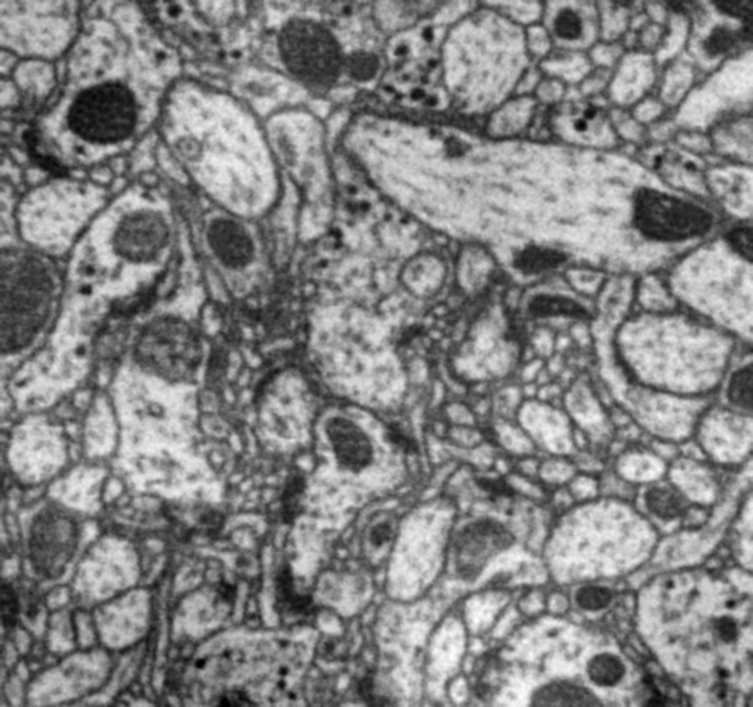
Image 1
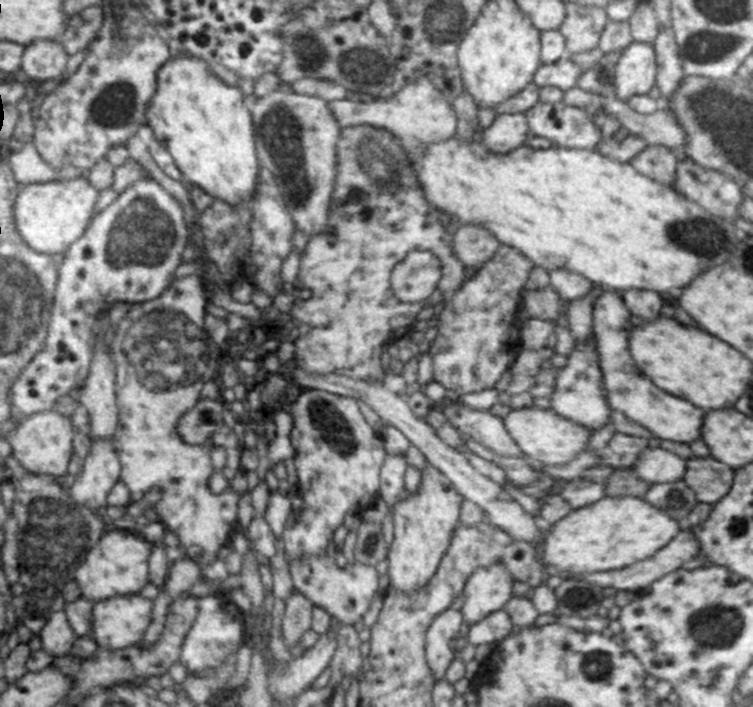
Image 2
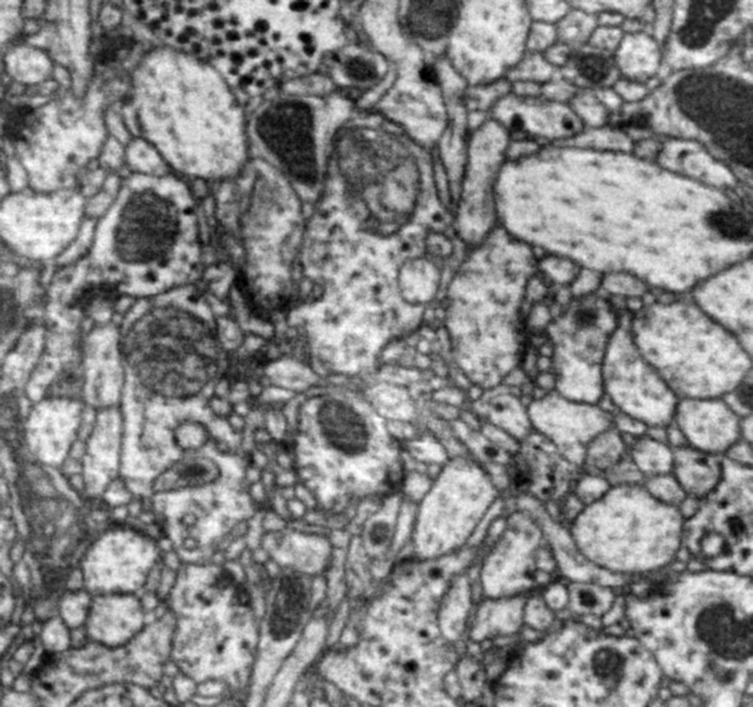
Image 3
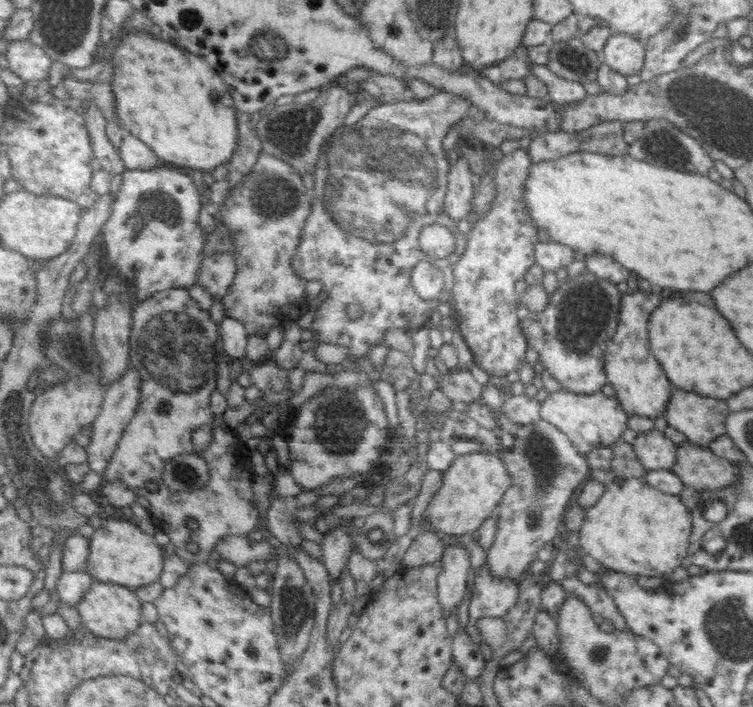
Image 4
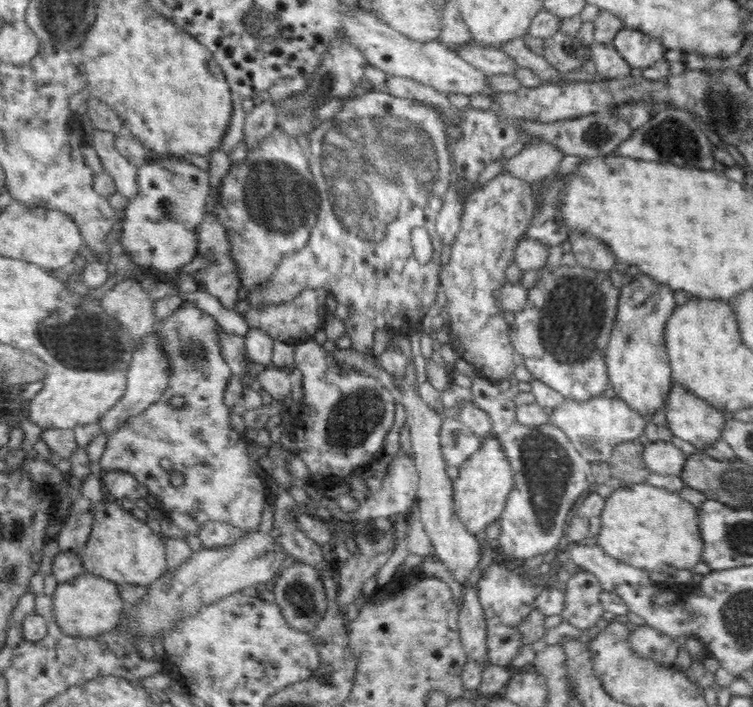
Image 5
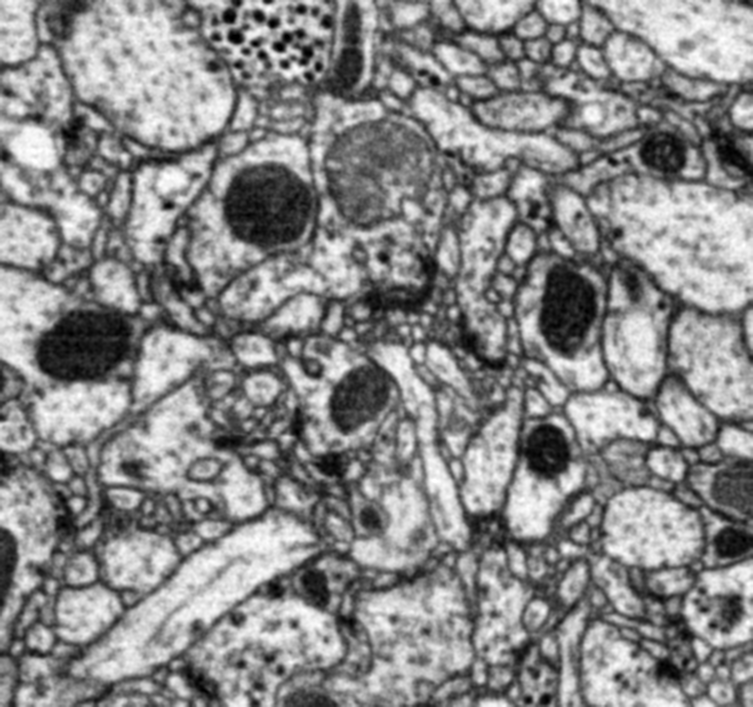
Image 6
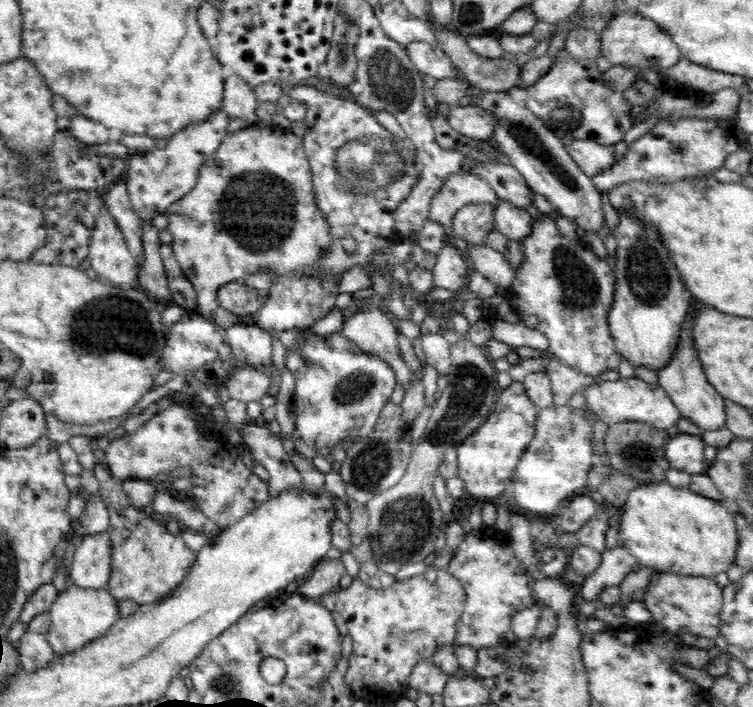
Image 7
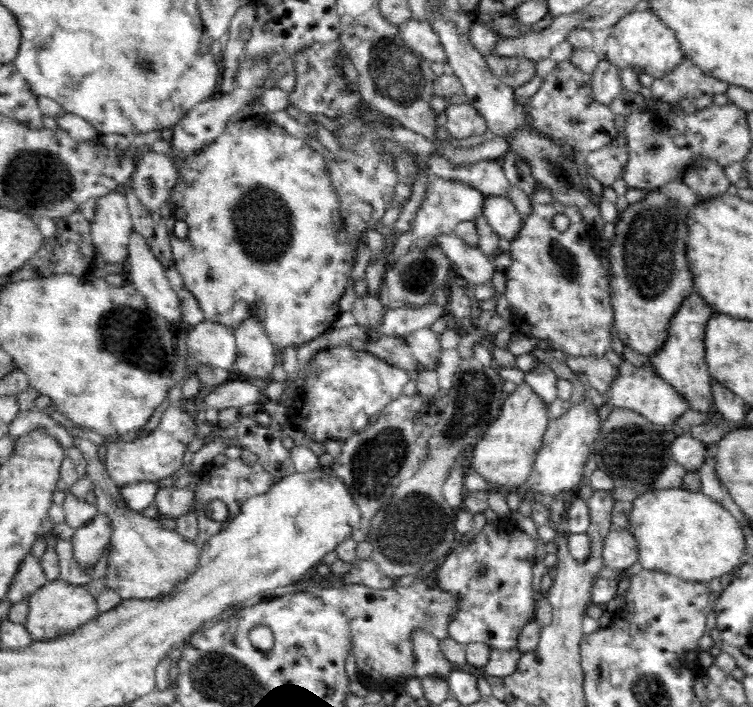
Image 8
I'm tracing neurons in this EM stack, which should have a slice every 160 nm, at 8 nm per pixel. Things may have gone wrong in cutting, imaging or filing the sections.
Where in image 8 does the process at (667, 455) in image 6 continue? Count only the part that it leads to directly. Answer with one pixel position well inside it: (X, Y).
(685, 451)

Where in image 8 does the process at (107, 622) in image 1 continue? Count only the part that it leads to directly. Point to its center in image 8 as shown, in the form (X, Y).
(59, 608)

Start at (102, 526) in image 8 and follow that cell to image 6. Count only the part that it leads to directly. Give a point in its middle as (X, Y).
(84, 568)

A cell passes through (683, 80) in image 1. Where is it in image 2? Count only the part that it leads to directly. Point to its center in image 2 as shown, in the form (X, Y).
(669, 73)

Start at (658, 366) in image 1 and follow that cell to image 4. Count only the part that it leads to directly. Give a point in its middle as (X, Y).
(699, 350)

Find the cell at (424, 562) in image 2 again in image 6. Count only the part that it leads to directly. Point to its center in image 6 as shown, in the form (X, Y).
(490, 463)

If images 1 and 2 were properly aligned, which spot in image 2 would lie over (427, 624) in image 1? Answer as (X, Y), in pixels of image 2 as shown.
(420, 636)

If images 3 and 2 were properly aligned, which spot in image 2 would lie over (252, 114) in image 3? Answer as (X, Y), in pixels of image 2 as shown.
(249, 111)

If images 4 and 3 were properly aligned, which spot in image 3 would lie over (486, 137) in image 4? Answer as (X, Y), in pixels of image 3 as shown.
(484, 137)

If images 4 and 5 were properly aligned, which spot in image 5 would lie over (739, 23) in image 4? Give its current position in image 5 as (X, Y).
(752, 16)

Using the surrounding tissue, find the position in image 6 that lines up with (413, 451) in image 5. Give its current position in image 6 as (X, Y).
(412, 438)

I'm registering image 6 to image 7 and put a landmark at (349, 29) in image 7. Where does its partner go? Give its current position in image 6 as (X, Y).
(357, 21)

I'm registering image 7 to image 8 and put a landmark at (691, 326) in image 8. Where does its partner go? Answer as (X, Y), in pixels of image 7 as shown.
(693, 327)

